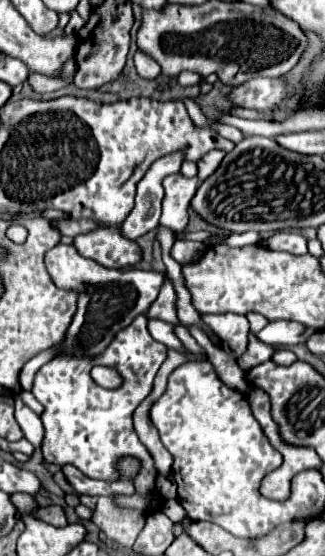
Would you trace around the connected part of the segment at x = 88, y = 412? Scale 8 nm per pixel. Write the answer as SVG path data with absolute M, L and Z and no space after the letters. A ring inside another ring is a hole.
M138 315L130 327L118 331L114 341L102 353L98 353L98 357L58 355L50 363L42 365L32 387L34 397L44 405L44 413L40 415L46 429L44 443L74 449L74 463L78 465L98 465L98 461L104 461L102 465L114 465L114 459L122 455L134 455L142 461L142 471L138 479L134 479L136 493L112 497L118 507L138 509L142 513L160 511L164 499L156 489L154 459L140 443L132 427L132 413L152 391L154 377L164 363L166 353L168 349L154 341L148 333L146 317ZM94 365L114 367L122 375L124 383L118 389L102 389L90 377L90 369Z

